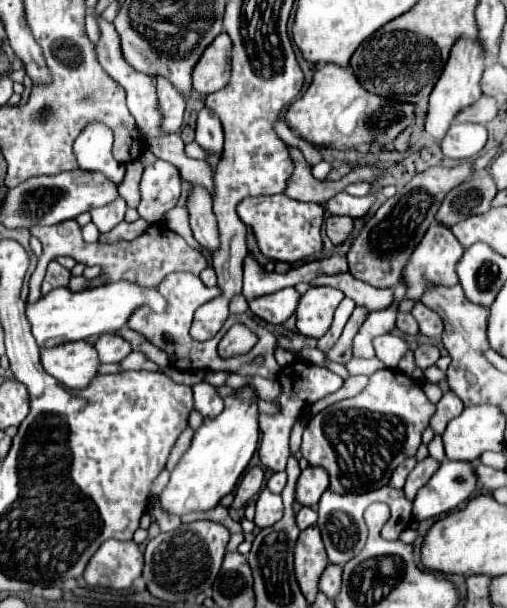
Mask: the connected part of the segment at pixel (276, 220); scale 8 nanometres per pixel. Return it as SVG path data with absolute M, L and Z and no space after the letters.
M283 193L271 197L247 197L237 205L237 213L241 221L253 229L263 257L271 261L299 263L311 257L313 253L323 251L321 225L325 219L325 211L319 203L295 201Z

